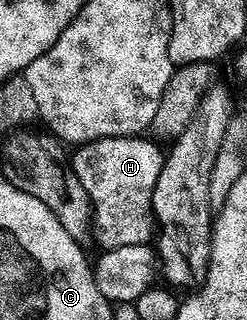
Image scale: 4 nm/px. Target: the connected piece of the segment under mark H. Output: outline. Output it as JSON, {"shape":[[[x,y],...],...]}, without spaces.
{"shape":[[[138,135],[136,137],[104,137],[103,139],[89,141],[85,145],[78,146],[74,151],[73,161],[71,160],[71,168],[76,173],[76,178],[79,179],[80,185],[85,191],[87,191],[92,207],[99,207],[99,224],[101,225],[101,237],[103,241],[99,245],[100,248],[104,250],[117,248],[123,245],[135,245],[135,244],[148,244],[152,239],[150,238],[152,233],[154,236],[156,228],[156,217],[153,214],[153,197],[154,197],[154,187],[155,183],[158,182],[159,173],[161,173],[162,165],[164,163],[165,153],[164,150],[160,149],[161,146],[158,142],[155,142],[152,138],[143,135]]]}

